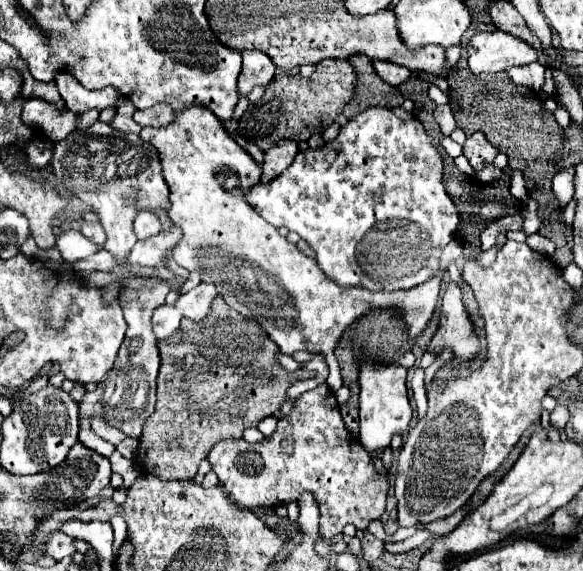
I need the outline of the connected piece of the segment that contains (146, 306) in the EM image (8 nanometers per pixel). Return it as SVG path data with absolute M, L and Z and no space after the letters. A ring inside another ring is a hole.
M132 273L132 277L122 283L122 305L124 305L124 317L128 323L122 349L118 353L114 369L110 369L110 373L106 373L106 377L96 385L96 389L92 393L86 393L84 401L80 403L80 439L82 439L80 443L104 457L110 457L116 447L92 431L90 424L92 417L102 417L110 421L110 425L124 431L126 437L140 439L146 417L154 413L160 351L156 347L156 337L152 333L150 319L152 319L154 309L164 305L168 291L170 287L166 285L166 281L160 279L158 285L146 287L142 283L142 277L136 273Z

